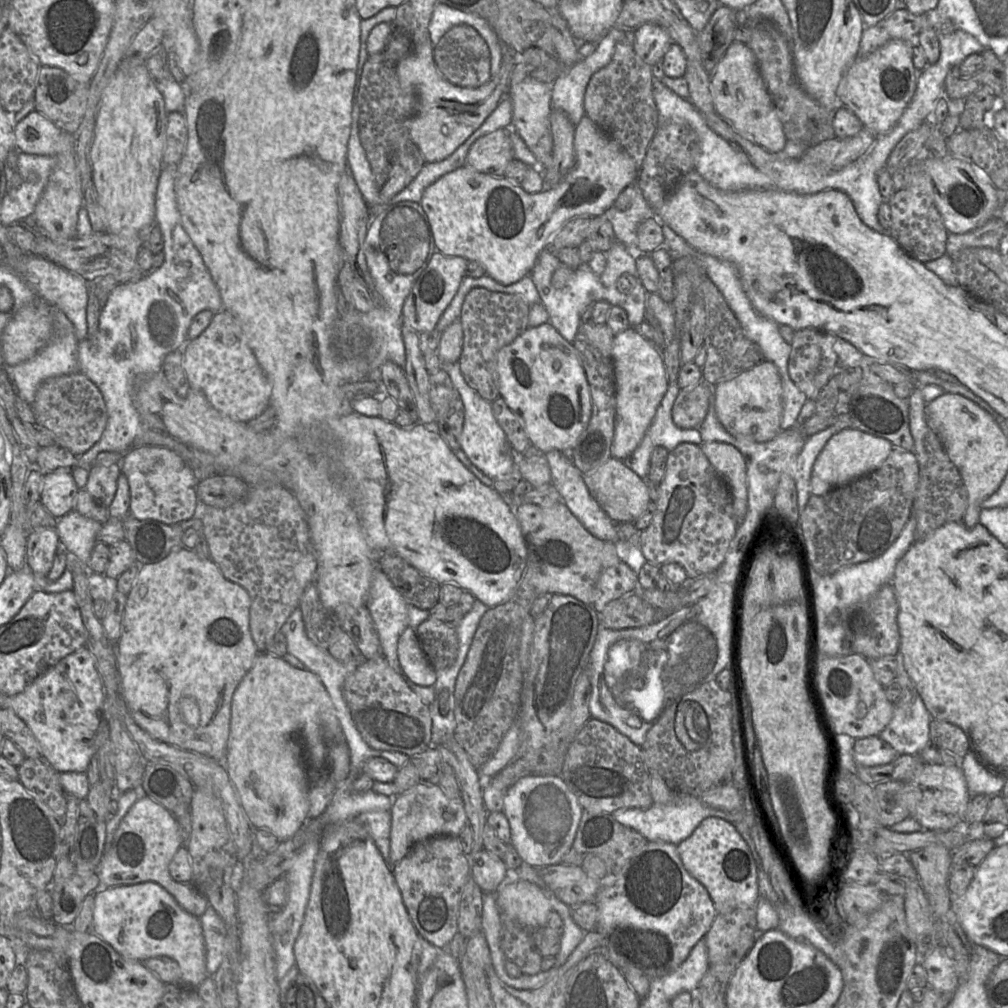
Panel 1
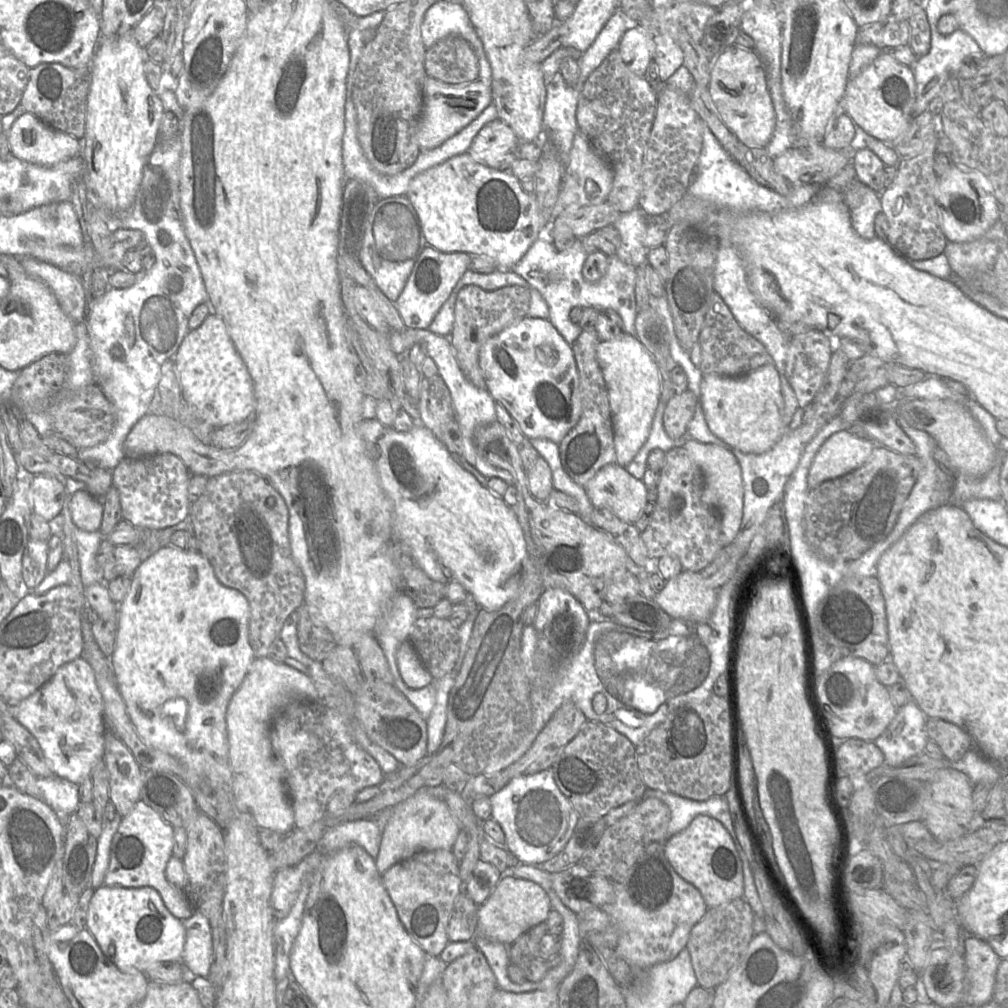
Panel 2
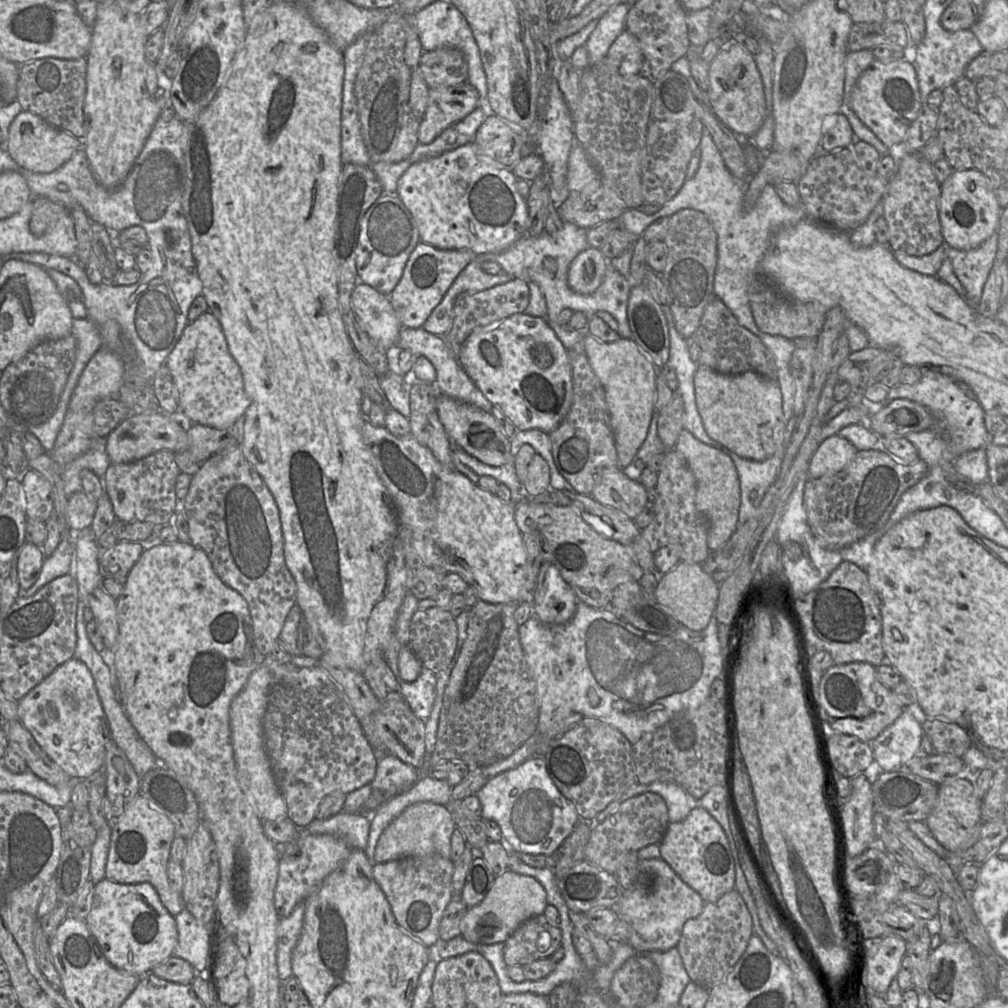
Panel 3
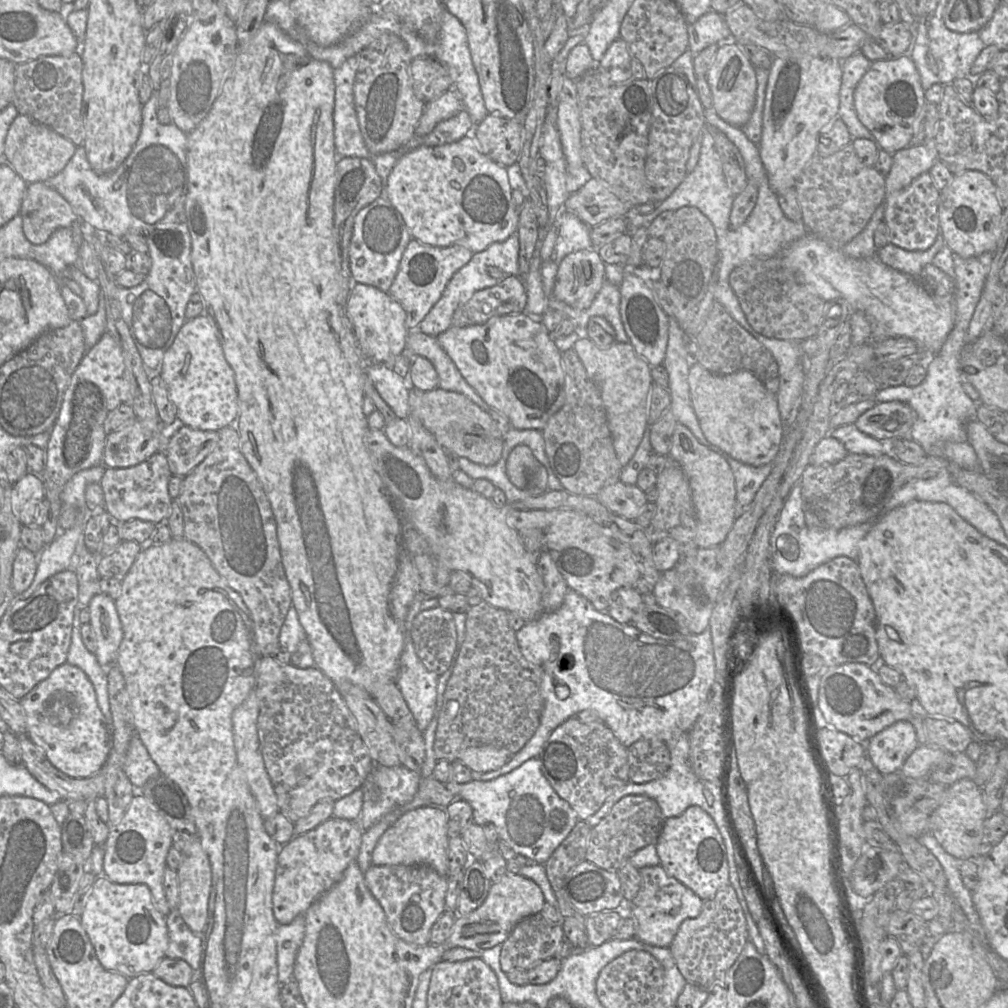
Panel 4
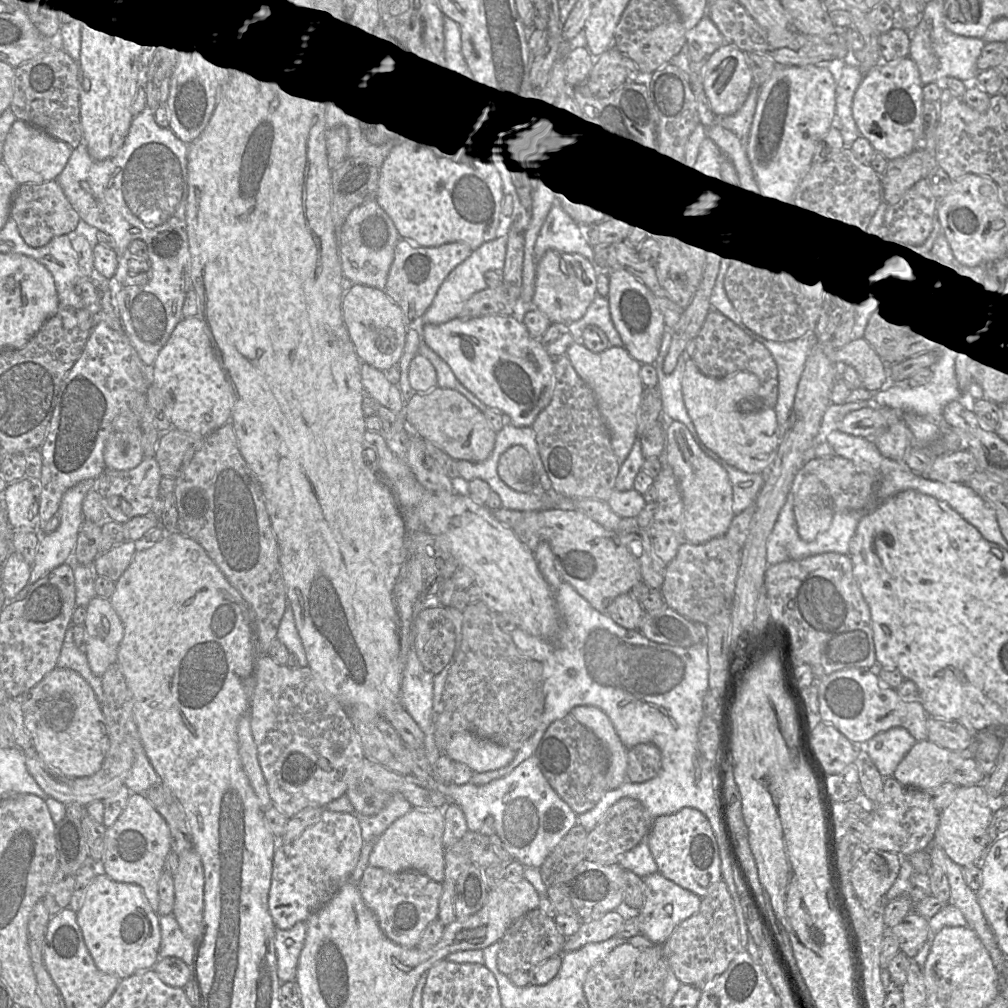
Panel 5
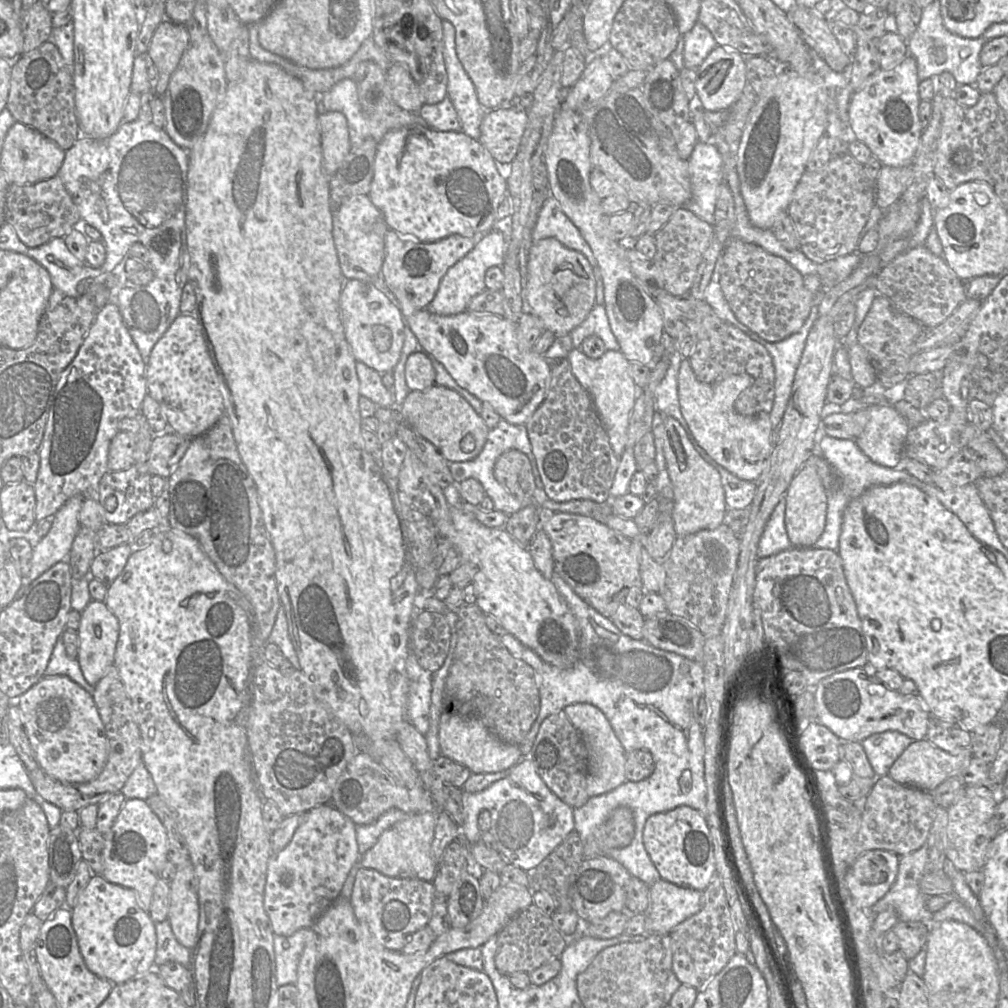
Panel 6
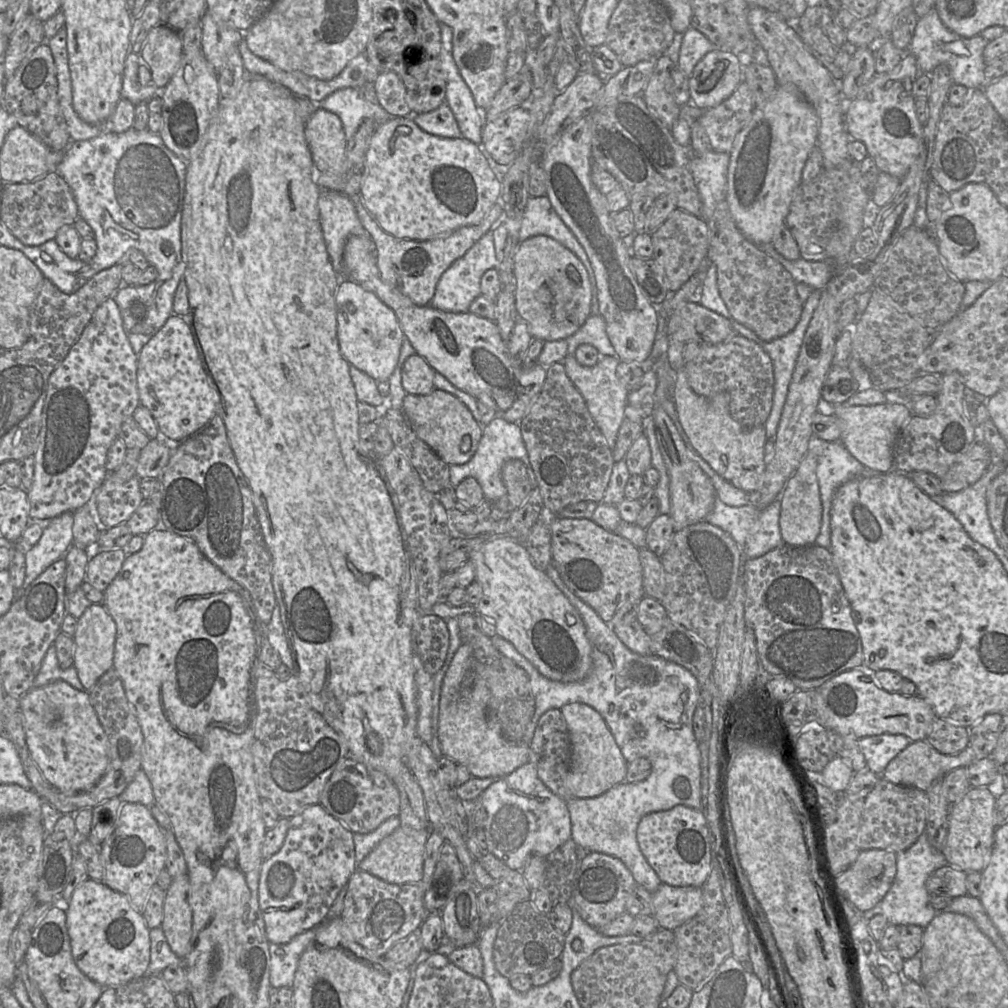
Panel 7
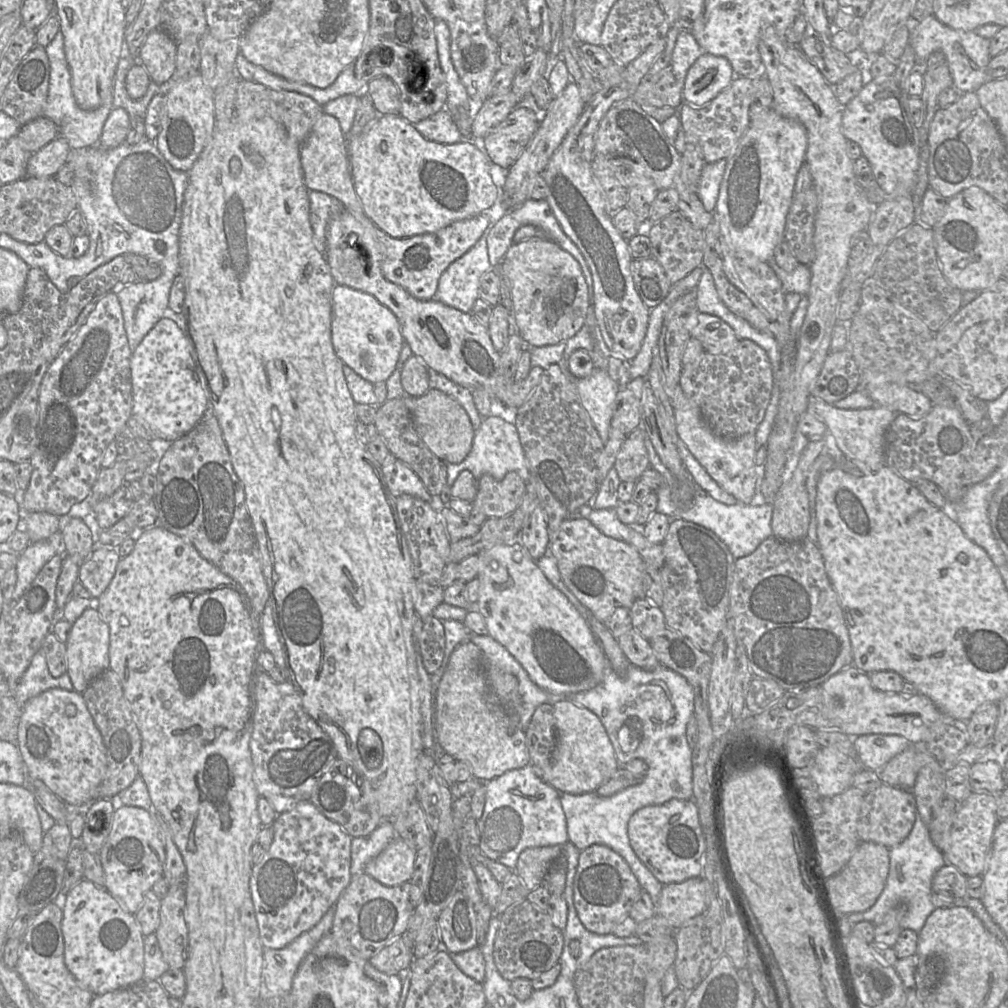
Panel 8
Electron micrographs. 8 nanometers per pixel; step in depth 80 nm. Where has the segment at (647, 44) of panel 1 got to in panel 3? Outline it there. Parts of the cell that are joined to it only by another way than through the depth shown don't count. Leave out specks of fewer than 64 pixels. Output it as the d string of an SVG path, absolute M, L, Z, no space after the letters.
M627 30L617 37L606 57L614 63L619 74L624 77L638 75L644 61L637 38Z

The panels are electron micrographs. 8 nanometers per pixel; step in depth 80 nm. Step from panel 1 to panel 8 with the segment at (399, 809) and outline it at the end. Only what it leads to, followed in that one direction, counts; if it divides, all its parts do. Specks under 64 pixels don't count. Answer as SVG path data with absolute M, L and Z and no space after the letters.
M401 838L395 839L374 859L369 861L364 873L385 886L398 886L410 880L413 874L417 851L407 845Z

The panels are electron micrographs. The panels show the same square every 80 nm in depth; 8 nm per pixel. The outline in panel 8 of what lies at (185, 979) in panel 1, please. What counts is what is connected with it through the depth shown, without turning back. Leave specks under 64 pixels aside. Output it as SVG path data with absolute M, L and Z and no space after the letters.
M86 879L73 886L66 895L61 929L65 964L94 996L144 979L144 935L135 915L125 911L105 888Z

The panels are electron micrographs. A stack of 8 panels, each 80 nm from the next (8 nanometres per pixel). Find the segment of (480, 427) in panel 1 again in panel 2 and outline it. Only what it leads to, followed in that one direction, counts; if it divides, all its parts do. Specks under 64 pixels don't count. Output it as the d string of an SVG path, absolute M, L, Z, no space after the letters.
M404 327L399 331L391 331L390 347L396 355L419 343L425 346L427 356L432 358L437 366L438 375L443 379L449 389L452 406L454 408L455 419L459 424L461 431L461 456L475 469L477 469L485 478L499 478L505 481L509 486L514 485L514 479L510 472L505 469L493 467L478 452L473 442L474 431L483 425L496 421L495 402L487 390L482 390L471 384L462 374L457 359L454 355L454 349L450 343L449 337L437 335L428 329L416 329Z

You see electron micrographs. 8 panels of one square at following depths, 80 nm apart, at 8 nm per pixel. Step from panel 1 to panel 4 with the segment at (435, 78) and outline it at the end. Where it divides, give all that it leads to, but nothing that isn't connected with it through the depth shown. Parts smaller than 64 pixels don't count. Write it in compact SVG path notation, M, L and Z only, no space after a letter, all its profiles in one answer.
M450 88L437 99L425 104L415 135L424 136L430 133L439 122L455 116L461 110L461 96L454 88Z

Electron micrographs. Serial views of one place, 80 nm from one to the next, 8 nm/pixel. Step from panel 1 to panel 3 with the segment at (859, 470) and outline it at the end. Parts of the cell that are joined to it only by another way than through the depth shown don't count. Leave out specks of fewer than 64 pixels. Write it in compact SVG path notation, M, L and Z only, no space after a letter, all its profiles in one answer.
M840 435L826 438L819 444L810 459L809 479L821 478L842 470L857 452L856 447Z

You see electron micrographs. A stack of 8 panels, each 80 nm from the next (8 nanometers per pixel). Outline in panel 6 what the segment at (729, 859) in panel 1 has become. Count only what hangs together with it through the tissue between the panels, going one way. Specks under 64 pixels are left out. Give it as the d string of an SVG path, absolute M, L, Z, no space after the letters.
M689 806L651 815L643 829L644 847L661 879L703 892L716 873L713 838L704 816Z

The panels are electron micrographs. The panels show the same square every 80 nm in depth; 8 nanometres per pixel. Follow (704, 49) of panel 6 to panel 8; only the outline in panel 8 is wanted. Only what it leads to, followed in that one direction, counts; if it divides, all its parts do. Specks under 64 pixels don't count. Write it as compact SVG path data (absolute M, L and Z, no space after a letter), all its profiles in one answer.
M689 30L680 31L671 54L670 69L682 90L690 67L704 53Z

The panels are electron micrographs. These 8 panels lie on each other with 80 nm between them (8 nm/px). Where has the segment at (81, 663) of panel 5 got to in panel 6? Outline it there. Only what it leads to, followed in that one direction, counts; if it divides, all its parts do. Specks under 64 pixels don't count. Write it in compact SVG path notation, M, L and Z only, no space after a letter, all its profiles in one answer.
M62 634L57 639L48 666L45 670L45 676L53 675L68 676L91 695L94 693L95 686L90 685L85 680L78 660L68 657L65 651Z

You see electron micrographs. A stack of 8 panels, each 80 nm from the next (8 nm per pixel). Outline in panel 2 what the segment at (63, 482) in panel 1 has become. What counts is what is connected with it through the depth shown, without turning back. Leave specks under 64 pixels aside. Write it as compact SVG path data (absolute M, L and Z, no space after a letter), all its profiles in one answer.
M34 475L30 489L34 513L47 521L60 514L68 497L63 483L51 476Z

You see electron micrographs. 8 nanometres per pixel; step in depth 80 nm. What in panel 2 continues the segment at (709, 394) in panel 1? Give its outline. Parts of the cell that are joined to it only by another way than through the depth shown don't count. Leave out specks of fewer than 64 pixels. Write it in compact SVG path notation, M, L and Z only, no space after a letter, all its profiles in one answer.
M690 390L675 393L667 402L663 415L663 427L671 439L680 438L687 430L698 399Z

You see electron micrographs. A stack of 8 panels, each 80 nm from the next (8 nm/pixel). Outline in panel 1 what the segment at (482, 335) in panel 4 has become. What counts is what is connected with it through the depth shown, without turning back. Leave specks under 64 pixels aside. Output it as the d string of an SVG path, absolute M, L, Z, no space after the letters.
M550 322L527 327L497 353L499 396L520 418L530 443L543 453L573 448L587 428L591 412L591 394L585 371L573 344L564 339Z

